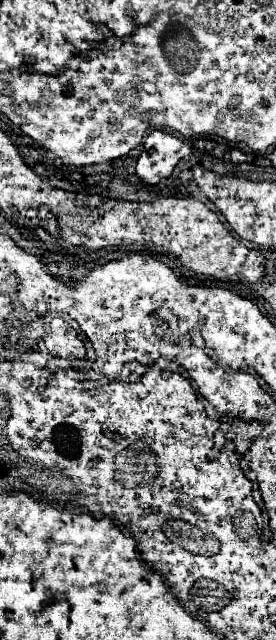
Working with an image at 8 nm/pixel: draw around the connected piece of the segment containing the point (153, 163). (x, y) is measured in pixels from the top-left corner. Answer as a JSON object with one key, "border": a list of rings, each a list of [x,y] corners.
{"border":[[[152,130],[146,136],[144,150],[136,164],[136,174],[148,184],[158,184],[172,174],[176,164],[186,154],[190,154],[190,150],[192,148],[188,142],[174,138],[162,130]]]}

